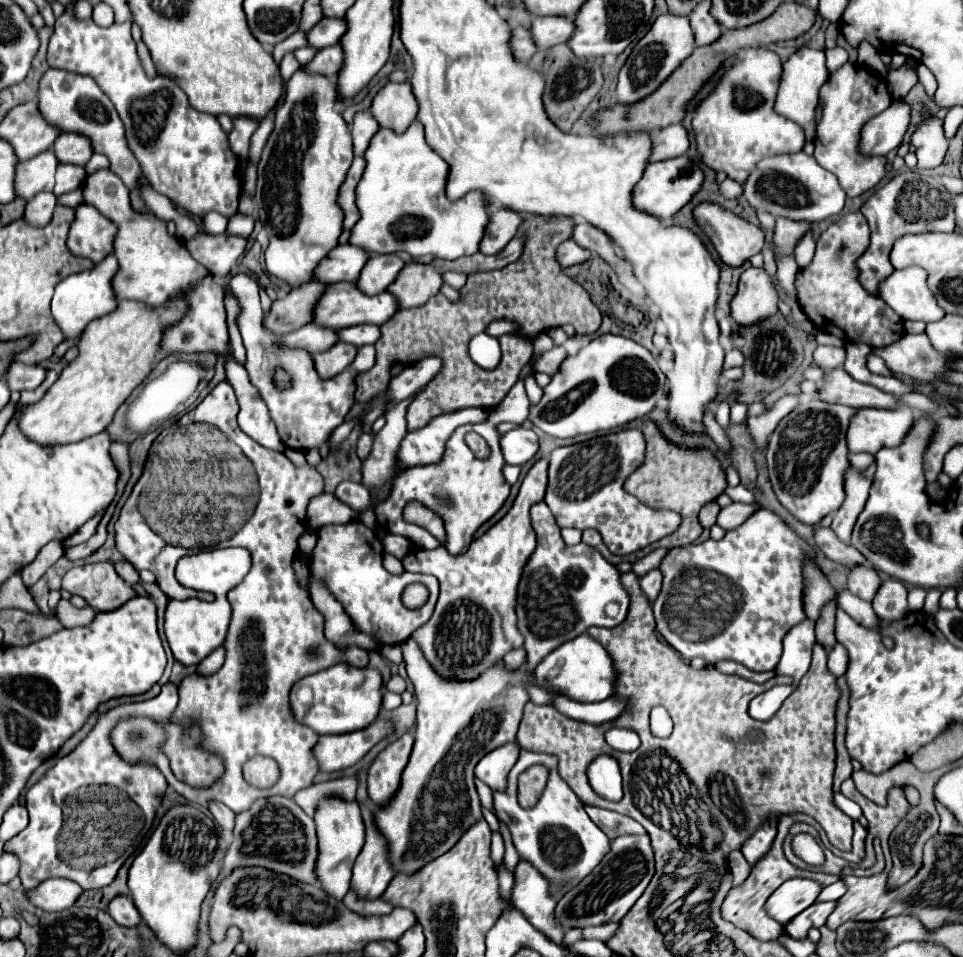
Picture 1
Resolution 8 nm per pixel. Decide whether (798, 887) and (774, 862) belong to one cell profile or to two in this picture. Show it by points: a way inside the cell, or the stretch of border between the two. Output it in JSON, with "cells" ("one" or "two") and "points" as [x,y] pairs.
{"cells":"two","points":[[769,914],[765,908],[767,900],[787,880],[808,878],[815,880],[815,882],[822,884],[824,887]]}

